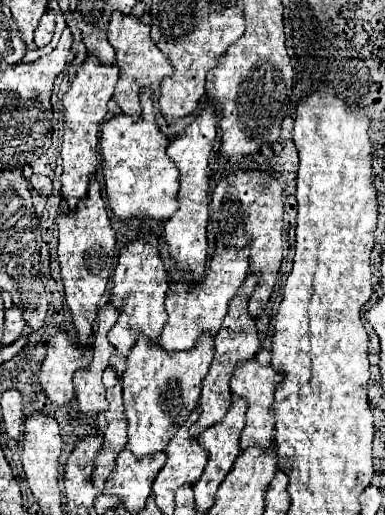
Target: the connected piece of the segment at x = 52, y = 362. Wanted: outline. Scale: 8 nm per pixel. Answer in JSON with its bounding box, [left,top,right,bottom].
[38,333,90,405]

